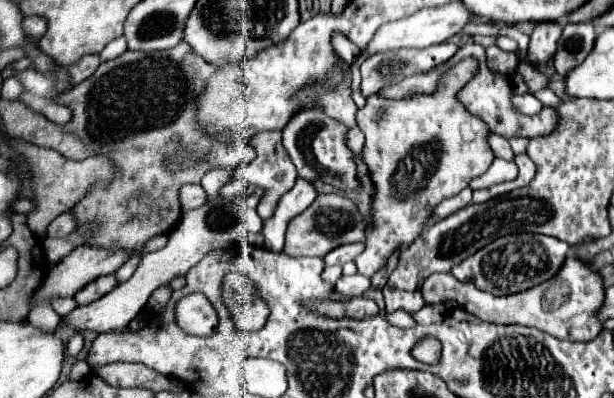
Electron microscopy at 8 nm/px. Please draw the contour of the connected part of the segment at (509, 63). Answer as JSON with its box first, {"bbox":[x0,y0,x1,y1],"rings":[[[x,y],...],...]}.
{"bbox":[486,45,520,75],"rings":[[[496,45],[488,47],[486,49],[486,55],[488,55],[488,67],[494,71],[494,73],[508,73],[512,75],[514,69],[518,67],[520,59],[518,59],[518,53],[504,53],[502,49],[498,49]]]}

